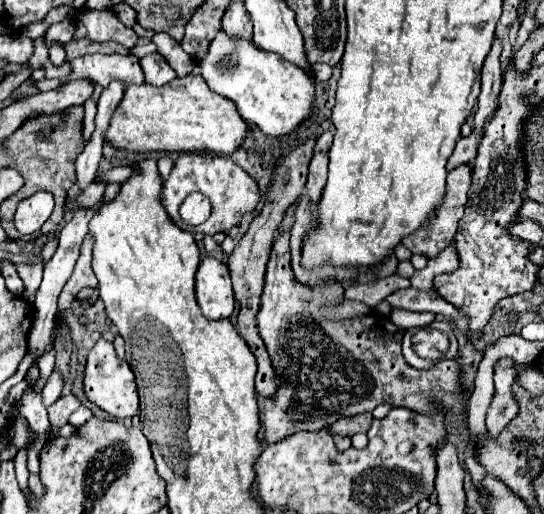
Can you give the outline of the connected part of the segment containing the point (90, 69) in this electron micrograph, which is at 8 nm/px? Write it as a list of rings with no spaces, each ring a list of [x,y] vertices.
[[[90,54],[90,56],[82,56],[72,64],[72,76],[66,78],[66,80],[72,80],[72,78],[90,78],[94,84],[106,88],[112,80],[120,80],[124,86],[130,86],[130,84],[144,84],[144,72],[140,68],[140,58],[138,56],[120,56],[120,54],[112,54],[112,56],[106,56],[106,54]]]

